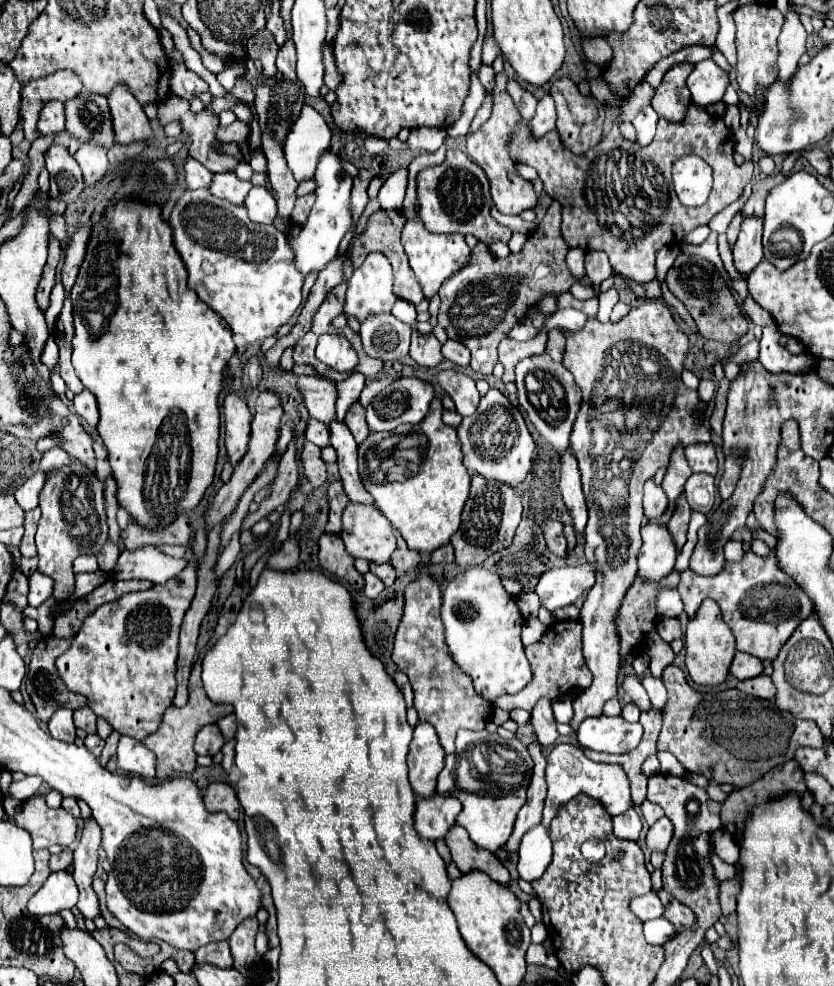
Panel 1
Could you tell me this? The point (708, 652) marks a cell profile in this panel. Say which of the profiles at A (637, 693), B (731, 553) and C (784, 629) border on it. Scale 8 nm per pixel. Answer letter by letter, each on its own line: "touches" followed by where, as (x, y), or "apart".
A: apart
B: apart
C: touches (722, 618)

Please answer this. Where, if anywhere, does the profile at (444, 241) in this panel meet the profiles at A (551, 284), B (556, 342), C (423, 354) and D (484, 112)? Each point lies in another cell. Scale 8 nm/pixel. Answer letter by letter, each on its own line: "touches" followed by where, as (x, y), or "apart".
A: touches (455, 272)
B: apart
C: apart
D: apart

